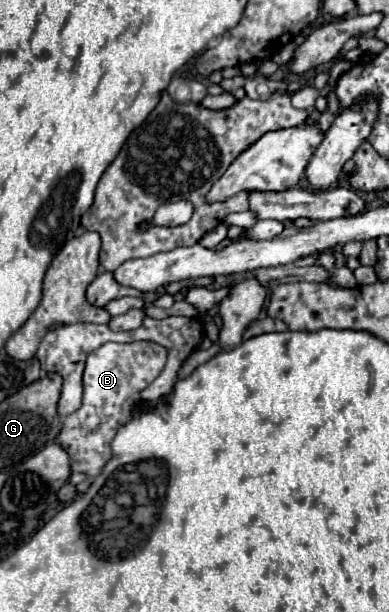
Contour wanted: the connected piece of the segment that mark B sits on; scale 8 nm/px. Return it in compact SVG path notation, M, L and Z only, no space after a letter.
M108 342L88 356L82 406L76 412L64 416L62 430L58 434L58 444L68 450L72 472L82 472L90 478L100 474L112 456L110 442L114 434L130 420L132 412L140 404L140 390L162 372L166 356L168 350L164 350L164 346L156 346L156 342Z

